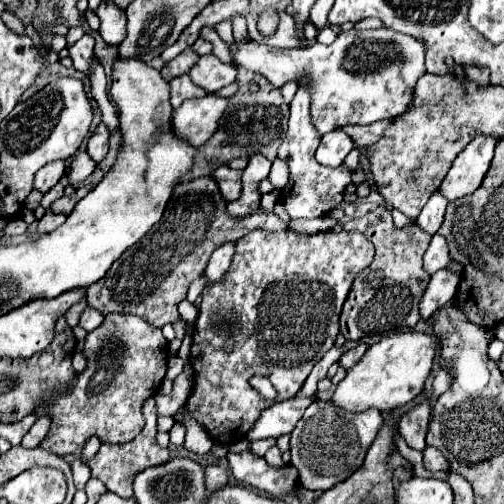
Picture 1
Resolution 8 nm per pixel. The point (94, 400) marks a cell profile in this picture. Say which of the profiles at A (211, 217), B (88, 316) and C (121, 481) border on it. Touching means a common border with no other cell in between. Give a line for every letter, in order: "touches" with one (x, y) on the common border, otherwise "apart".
A: touches (135, 315)
B: touches (98, 326)
C: touches (138, 432)

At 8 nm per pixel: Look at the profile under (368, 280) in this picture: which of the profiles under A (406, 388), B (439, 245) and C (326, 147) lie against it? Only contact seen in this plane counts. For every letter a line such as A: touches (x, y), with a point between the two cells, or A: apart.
A: touches (399, 329)
B: touches (423, 257)
C: apart

